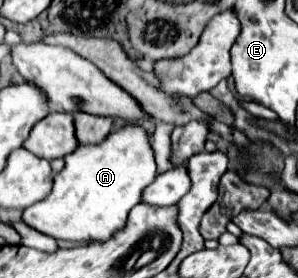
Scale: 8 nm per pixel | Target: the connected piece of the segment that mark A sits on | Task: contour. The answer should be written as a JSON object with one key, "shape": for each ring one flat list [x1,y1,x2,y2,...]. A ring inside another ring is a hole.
{"shape":[[127,124,121,130,111,132,103,142,95,146,93,144,79,146,75,152,65,156,65,168,59,174,55,174,51,194,39,200,39,204,27,208,23,212,23,218,31,228,57,240,71,240,81,244,95,240,109,240,115,232,125,228,129,210,141,202,143,190,155,180,155,176,157,176,157,166,147,130,139,124]]}

